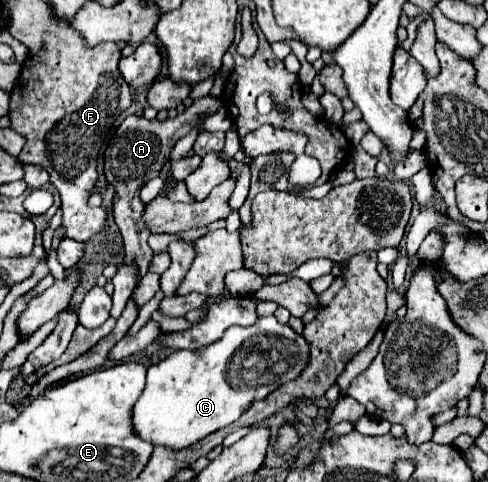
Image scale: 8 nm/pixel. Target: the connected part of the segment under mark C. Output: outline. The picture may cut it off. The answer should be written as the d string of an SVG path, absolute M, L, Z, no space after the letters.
M270 315L270 317L260 317L260 319L258 319L254 325L250 325L250 327L230 327L230 331L226 331L226 335L224 335L218 343L214 343L214 345L210 345L210 347L204 347L202 351L176 351L176 353L170 353L170 355L168 355L166 359L162 359L160 363L148 367L146 387L144 387L140 399L138 399L138 401L134 403L134 407L132 407L134 433L136 433L140 439L146 439L146 441L152 443L152 445L162 445L162 447L166 447L166 449L170 449L170 451L182 451L182 449L198 443L198 441L204 439L206 435L210 435L210 433L214 433L214 431L218 431L218 429L234 423L234 421L242 415L242 411L246 411L246 407L250 407L250 403L254 403L254 399L264 399L266 395L270 395L270 391L274 391L274 387L280 387L282 383L286 383L286 381L290 381L290 379L296 379L296 377L302 373L302 367L306 367L306 357L308 357L308 355L310 355L310 347L308 347L308 343L306 343L306 339L302 339L302 335L296 335L288 325L280 325L280 323L276 321L276 317L272 317L272 315Z

